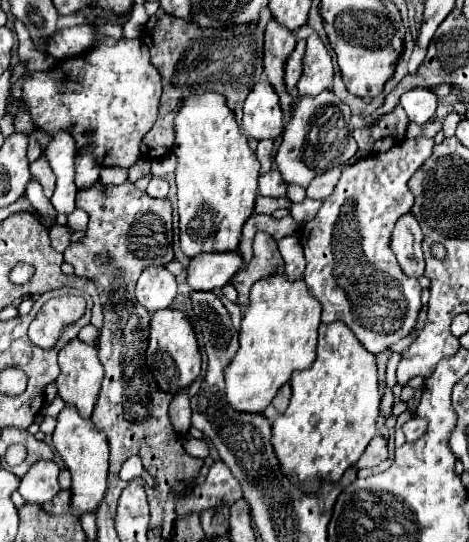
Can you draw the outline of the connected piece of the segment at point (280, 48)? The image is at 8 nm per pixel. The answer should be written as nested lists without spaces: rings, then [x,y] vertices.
[[[269,21],[265,29],[265,75],[267,81],[275,87],[275,91],[281,97],[281,109],[283,109],[283,119],[285,123],[289,121],[291,115],[291,105],[293,105],[293,95],[285,91],[285,59],[291,55],[293,47],[297,43],[295,33],[287,31],[285,27],[279,27],[275,21]]]

